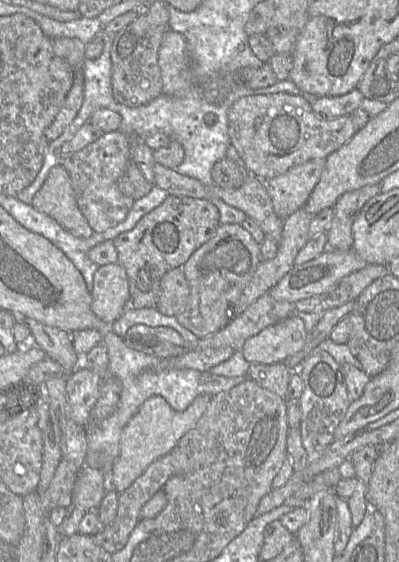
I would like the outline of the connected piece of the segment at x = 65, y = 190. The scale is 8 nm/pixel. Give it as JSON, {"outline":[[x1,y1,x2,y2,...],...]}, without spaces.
{"outline":[[61,164,52,167,41,188,33,197,31,205,52,217,60,226,78,238,88,238,94,231,80,211,68,171]]}

